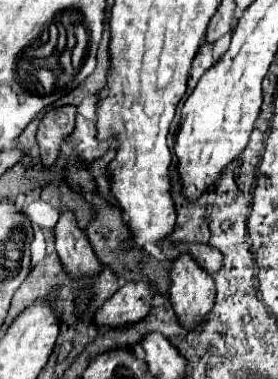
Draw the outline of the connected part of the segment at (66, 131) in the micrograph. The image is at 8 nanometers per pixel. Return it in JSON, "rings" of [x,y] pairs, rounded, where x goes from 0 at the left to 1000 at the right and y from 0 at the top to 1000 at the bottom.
{"rings":[[[241,277],[212,288],[176,288],[162,309],[147,314],[140,340],[133,340],[133,377],[140,377],[155,441],[176,446],[205,430],[219,377],[270,340],[270,303],[277,303],[277,288]]]}

